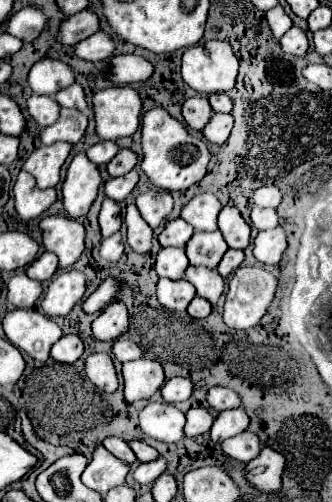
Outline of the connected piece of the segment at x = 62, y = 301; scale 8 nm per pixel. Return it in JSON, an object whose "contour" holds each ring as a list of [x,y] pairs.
{"contour":[[[72,269],[60,273],[48,287],[42,299],[42,311],[48,317],[66,317],[72,307],[84,297],[86,291],[86,277]]]}

